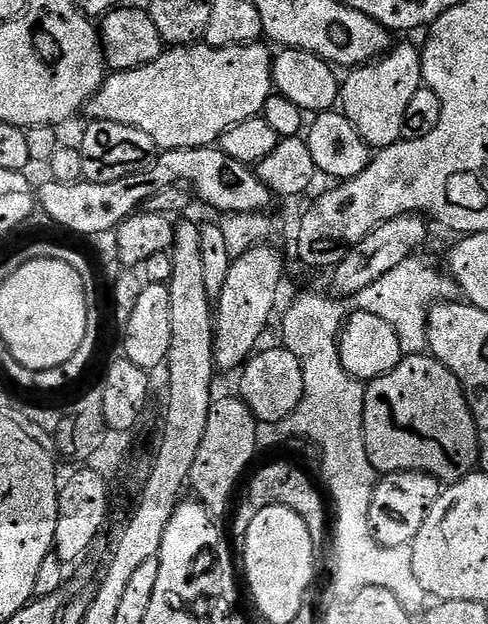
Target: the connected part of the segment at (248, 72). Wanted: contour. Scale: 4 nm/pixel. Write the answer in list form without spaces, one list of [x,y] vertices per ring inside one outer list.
[[[261,41],[250,42],[246,46],[208,46],[205,44],[195,44],[192,46],[176,46],[170,49],[167,49],[159,58],[156,60],[152,60],[148,64],[144,64],[140,68],[136,68],[135,70],[119,70],[117,72],[111,73],[107,76],[104,81],[102,81],[101,88],[95,92],[91,97],[90,101],[86,103],[84,107],[84,114],[87,114],[87,119],[96,121],[96,122],[119,122],[120,124],[124,124],[125,126],[131,126],[132,128],[136,128],[140,132],[144,132],[150,139],[153,140],[155,147],[159,151],[165,152],[168,150],[195,150],[196,148],[200,148],[201,146],[214,146],[215,143],[221,139],[223,132],[225,132],[228,128],[232,128],[232,124],[240,124],[244,120],[248,120],[249,118],[257,118],[261,115],[262,109],[264,108],[264,104],[268,101],[271,96],[272,91],[274,90],[274,58],[272,57],[272,50],[269,45],[262,46],[263,43]]]

